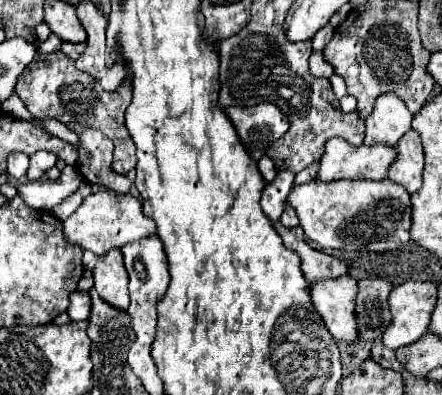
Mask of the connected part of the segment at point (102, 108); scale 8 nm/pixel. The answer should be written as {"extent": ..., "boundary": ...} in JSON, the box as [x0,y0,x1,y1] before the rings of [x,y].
{"extent":[17,51,137,173],"boundary":[[[61,51],[55,53],[37,53],[33,57],[33,63],[25,69],[17,83],[17,95],[25,103],[27,111],[33,115],[33,119],[57,119],[61,123],[71,123],[71,121],[81,121],[87,127],[95,127],[99,131],[105,131],[105,135],[115,143],[115,159],[113,159],[113,169],[117,173],[129,173],[135,169],[137,157],[135,157],[135,145],[131,135],[127,133],[125,127],[125,109],[131,101],[131,89],[129,89],[129,79],[121,83],[121,89],[115,93],[107,93],[101,89],[101,85],[89,75],[83,73],[75,67],[75,63]]]}

